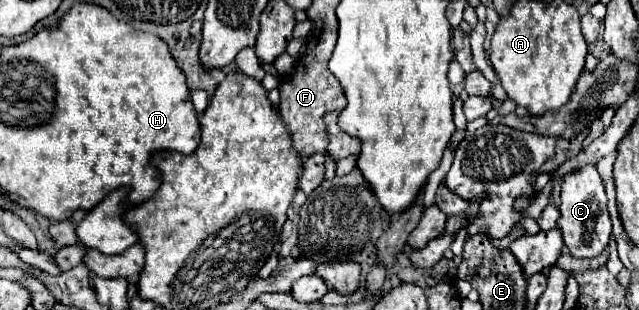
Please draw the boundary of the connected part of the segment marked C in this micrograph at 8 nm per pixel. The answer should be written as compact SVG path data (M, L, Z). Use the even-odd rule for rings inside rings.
M586 165L564 177L558 209L560 209L558 229L562 231L562 239L564 239L564 245L568 247L570 255L596 257L606 249L610 231L612 231L612 223L610 223L610 215L606 209L604 183L594 165Z

